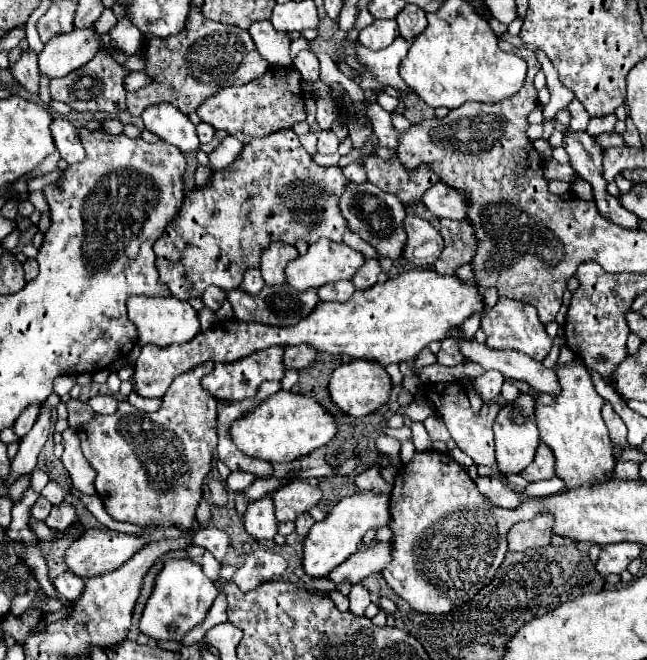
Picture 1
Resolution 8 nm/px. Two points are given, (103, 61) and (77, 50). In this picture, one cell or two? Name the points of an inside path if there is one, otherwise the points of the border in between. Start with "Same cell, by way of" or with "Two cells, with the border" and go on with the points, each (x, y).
Two cells, with the border (50, 80), (69, 76), (69, 73), (89, 63), (94, 54), (99, 50), (100, 42)

